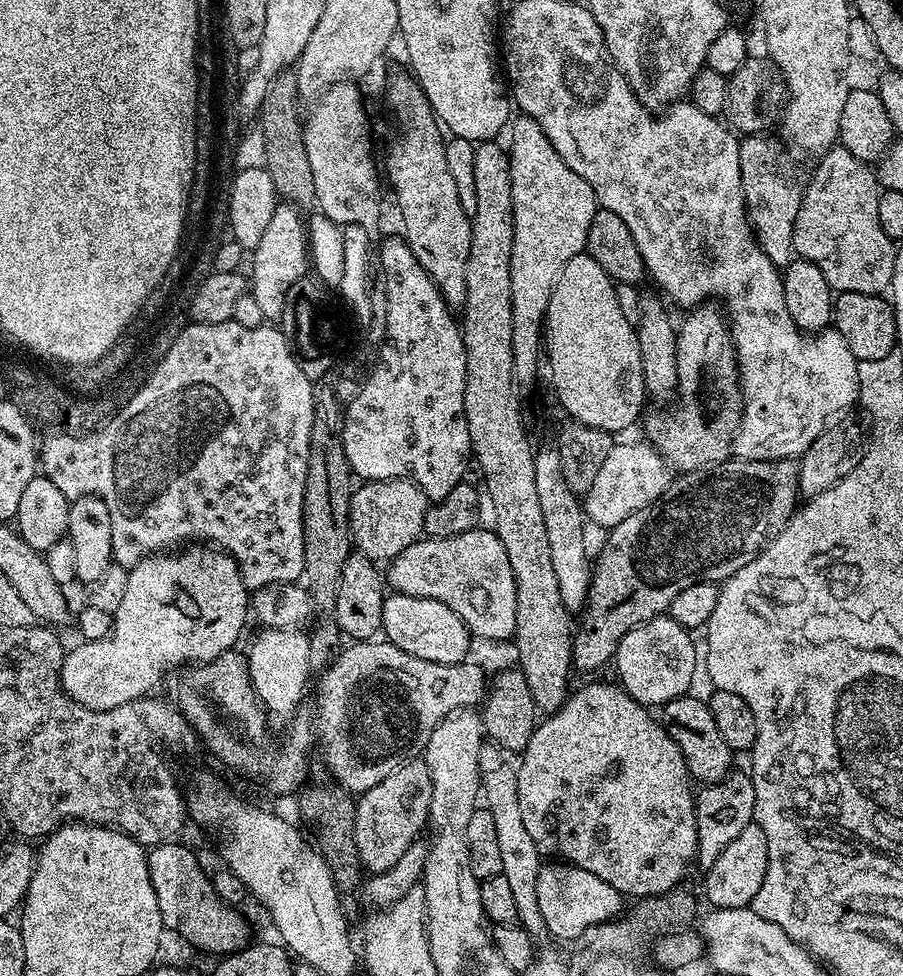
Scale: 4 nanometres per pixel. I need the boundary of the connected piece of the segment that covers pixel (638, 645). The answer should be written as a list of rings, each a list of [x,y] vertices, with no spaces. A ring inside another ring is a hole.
[[[663,614],[638,624],[629,630],[618,642],[614,665],[619,683],[645,706],[663,706],[674,698],[685,695],[696,676],[696,644],[692,641],[693,633],[674,622],[672,617]]]

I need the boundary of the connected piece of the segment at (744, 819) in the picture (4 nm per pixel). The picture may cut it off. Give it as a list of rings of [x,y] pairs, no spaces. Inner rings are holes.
[[[733,770],[716,784],[701,787],[694,796],[694,811],[696,813],[696,860],[701,864],[701,869],[707,870],[714,866],[714,862],[718,862],[718,854],[722,854],[722,850],[726,850],[726,846],[730,846],[730,842],[738,838],[738,834],[742,834],[742,830],[746,830],[748,824],[753,823],[756,814],[756,795],[751,775],[747,771]]]

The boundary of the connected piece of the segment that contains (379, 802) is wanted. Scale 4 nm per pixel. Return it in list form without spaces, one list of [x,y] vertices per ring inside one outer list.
[[[420,758],[404,761],[390,775],[382,778],[382,782],[378,782],[378,786],[359,793],[358,799],[355,801],[354,838],[357,840],[360,861],[369,873],[375,874],[390,870],[390,866],[394,866],[394,862],[398,862],[398,858],[402,858],[402,854],[406,854],[406,850],[410,845],[417,843],[419,836],[416,835],[423,828],[425,831],[426,825],[429,823],[428,811],[430,810],[431,797],[432,779],[428,773],[428,767],[425,766],[423,759]]]

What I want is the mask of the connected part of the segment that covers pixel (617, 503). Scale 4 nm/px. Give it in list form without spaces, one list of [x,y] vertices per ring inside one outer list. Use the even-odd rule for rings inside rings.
[[[647,442],[641,444],[613,443],[610,454],[606,454],[606,462],[594,474],[594,482],[588,492],[583,493],[582,507],[587,519],[592,520],[603,530],[611,530],[618,526],[624,518],[649,503],[659,500],[670,481],[670,468],[663,456]]]

